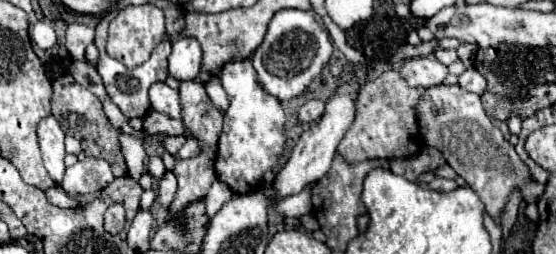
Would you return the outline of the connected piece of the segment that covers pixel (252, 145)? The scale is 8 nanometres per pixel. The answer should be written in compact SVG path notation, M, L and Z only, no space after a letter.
M236 59L236 61L228 61L222 67L220 73L222 79L222 87L230 99L230 107L224 113L224 129L218 141L218 151L216 151L216 159L214 159L214 173L218 177L218 181L226 183L234 193L250 193L256 191L260 187L262 175L266 171L272 171L274 165L278 163L278 159L284 153L286 147L286 113L280 105L280 101L272 95L268 95L264 91L264 87L258 83L258 75L250 63L250 59Z

